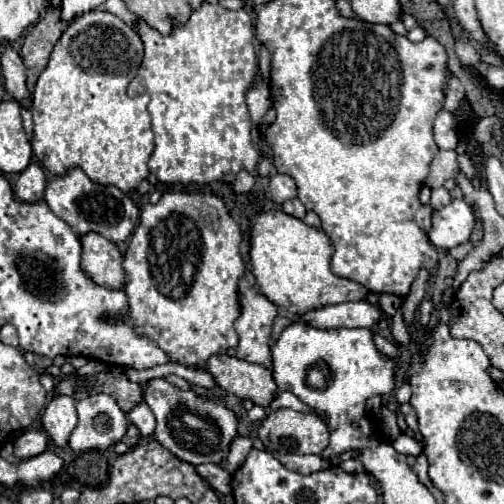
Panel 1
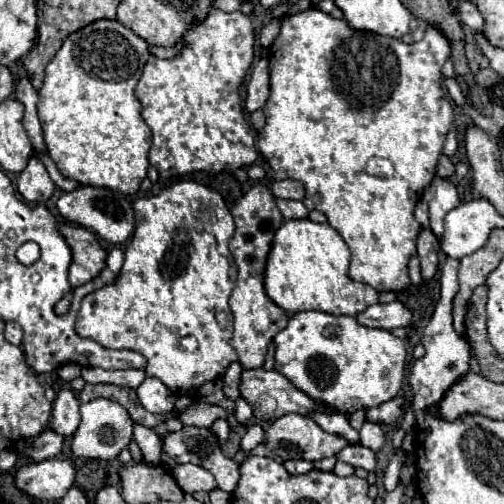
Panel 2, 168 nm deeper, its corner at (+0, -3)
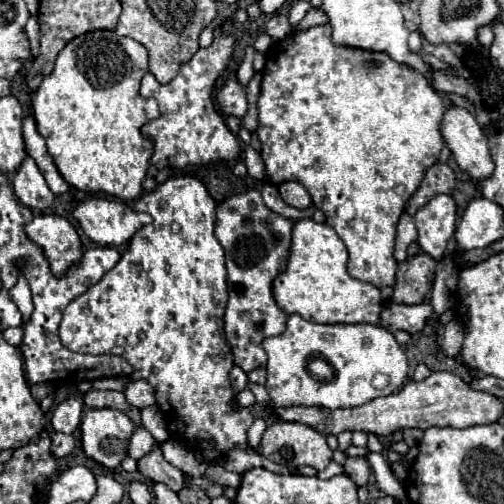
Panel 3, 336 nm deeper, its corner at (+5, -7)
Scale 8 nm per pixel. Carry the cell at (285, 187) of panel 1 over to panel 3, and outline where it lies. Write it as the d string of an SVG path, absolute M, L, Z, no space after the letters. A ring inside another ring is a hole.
M281 183L279 185L279 195L287 205L291 205L295 209L305 211L305 209L311 207L311 197L301 183Z

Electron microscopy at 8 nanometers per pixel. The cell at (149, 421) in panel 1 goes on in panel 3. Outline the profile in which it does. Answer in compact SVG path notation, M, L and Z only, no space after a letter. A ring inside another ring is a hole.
M137 427L135 433L133 433L133 437L131 437L131 443L129 443L129 457L141 459L141 457L145 457L153 447L155 447L153 435L151 435L145 427Z

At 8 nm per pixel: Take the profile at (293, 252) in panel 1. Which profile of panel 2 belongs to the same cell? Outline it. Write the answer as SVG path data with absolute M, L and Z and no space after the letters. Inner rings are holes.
M292 219L284 221L282 227L274 233L272 247L266 259L266 271L264 271L264 289L266 295L282 307L286 313L294 315L300 311L324 311L330 315L358 315L366 307L378 303L378 291L366 283L356 283L348 277L348 263L350 263L350 251L344 243L344 239L338 235L336 229L332 229L328 223L314 223L310 219Z

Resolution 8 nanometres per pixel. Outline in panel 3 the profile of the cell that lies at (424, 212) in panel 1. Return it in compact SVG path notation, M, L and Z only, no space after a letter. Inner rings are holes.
M419 253L399 263L393 301L403 305L417 305L429 301L435 279L435 265L435 259L425 253Z

